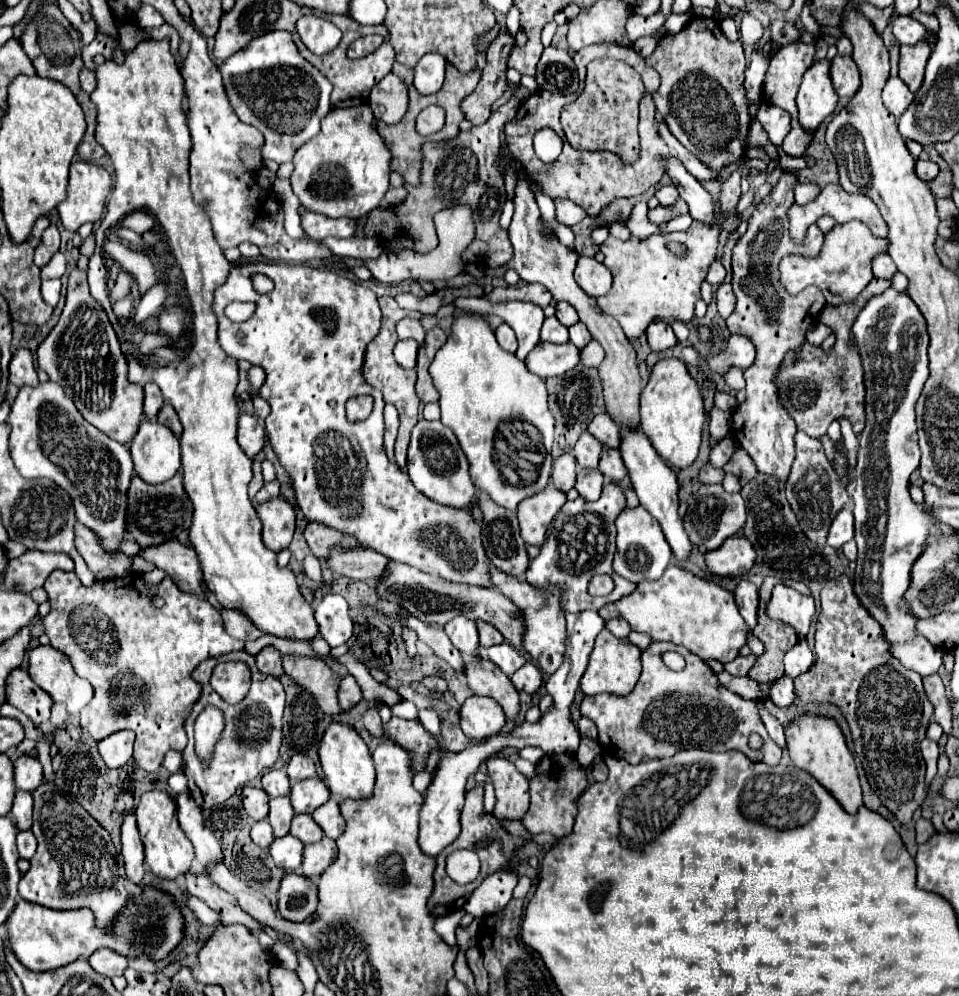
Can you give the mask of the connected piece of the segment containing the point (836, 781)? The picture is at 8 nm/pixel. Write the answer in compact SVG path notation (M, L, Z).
M808 714L802 720L798 720L786 728L786 742L788 742L788 754L796 768L800 768L800 770L808 772L812 778L816 778L840 802L840 806L844 806L844 810L848 814L856 814L860 810L864 800L862 800L856 764L844 742L844 736L834 720L826 720L826 718Z

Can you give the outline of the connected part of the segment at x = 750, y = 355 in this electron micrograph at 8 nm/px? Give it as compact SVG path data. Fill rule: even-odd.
M732 334L728 340L728 346L716 354L712 354L708 358L708 364L714 372L722 374L724 370L736 366L740 370L746 370L748 366L752 366L752 362L756 360L756 346L752 344L750 338L740 336L740 334Z

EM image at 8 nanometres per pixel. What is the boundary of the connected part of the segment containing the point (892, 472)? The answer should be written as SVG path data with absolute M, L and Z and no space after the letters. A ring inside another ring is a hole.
M888 288L884 294L868 300L864 310L858 314L852 324L852 332L858 340L858 352L864 366L866 382L866 428L860 436L860 454L856 464L856 490L854 490L854 520L856 520L856 544L858 560L854 572L854 592L862 604L872 612L884 628L886 640L890 642L892 654L910 670L920 676L938 672L942 666L942 650L928 644L926 638L916 638L914 618L910 618L908 608L902 602L902 594L908 588L908 570L912 562L922 554L924 540L928 536L928 514L922 512L920 504L914 504L908 494L908 478L920 464L918 434L916 434L916 414L914 404L922 392L922 386L928 378L928 332L926 320L920 314L918 306L908 294L898 294L894 288Z

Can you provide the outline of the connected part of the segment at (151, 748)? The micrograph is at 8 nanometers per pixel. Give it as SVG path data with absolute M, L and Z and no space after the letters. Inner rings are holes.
M54 570L44 584L50 600L50 612L44 618L44 632L50 638L50 644L66 652L76 674L86 678L94 686L94 698L80 712L80 726L94 738L102 740L116 730L132 730L136 734L134 742L134 764L146 772L160 770L164 756L170 750L182 752L186 746L184 720L190 714L192 706L200 698L200 686L190 682L192 670L206 658L222 656L228 652L244 649L245 643L230 638L220 626L220 612L196 594L180 590L172 578L164 578L158 586L146 588L138 574L124 578L100 580L92 586L84 586L74 572ZM150 594L164 596L164 606L154 608L150 604ZM106 636L116 636L118 656L114 664L106 664Z

